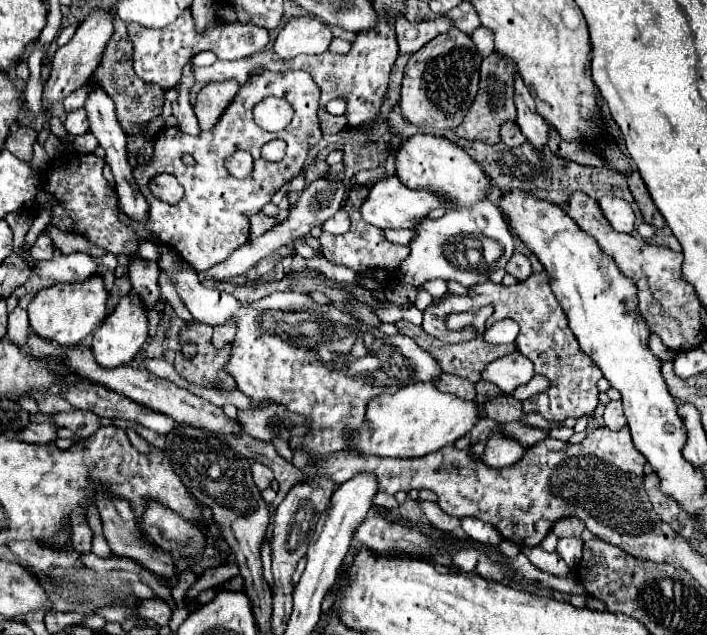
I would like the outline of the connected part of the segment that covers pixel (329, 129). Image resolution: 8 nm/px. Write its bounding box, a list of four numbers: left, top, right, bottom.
[319,109,347,135]

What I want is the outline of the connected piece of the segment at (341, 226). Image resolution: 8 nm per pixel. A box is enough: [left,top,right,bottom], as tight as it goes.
[321,207,349,235]

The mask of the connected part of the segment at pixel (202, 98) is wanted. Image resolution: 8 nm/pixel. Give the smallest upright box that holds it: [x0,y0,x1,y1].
[195,81,239,131]

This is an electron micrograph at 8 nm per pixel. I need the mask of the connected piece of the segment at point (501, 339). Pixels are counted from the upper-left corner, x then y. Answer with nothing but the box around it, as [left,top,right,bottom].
[483,319,519,345]

